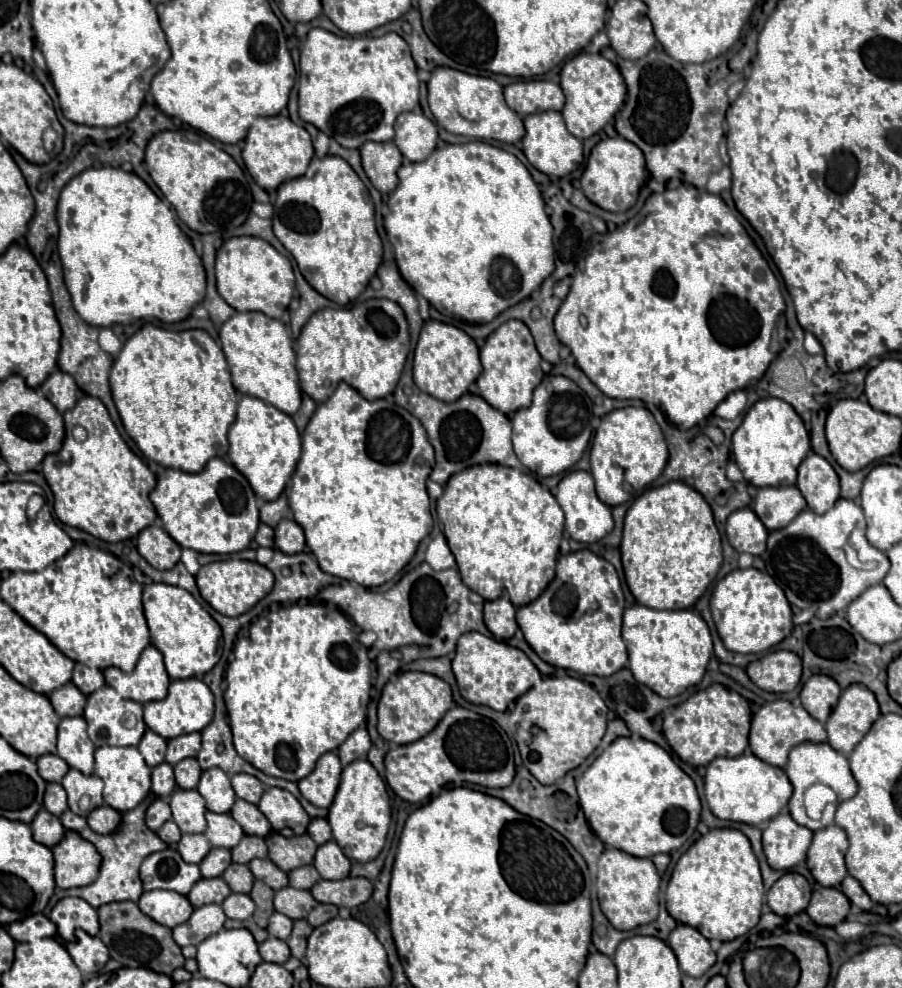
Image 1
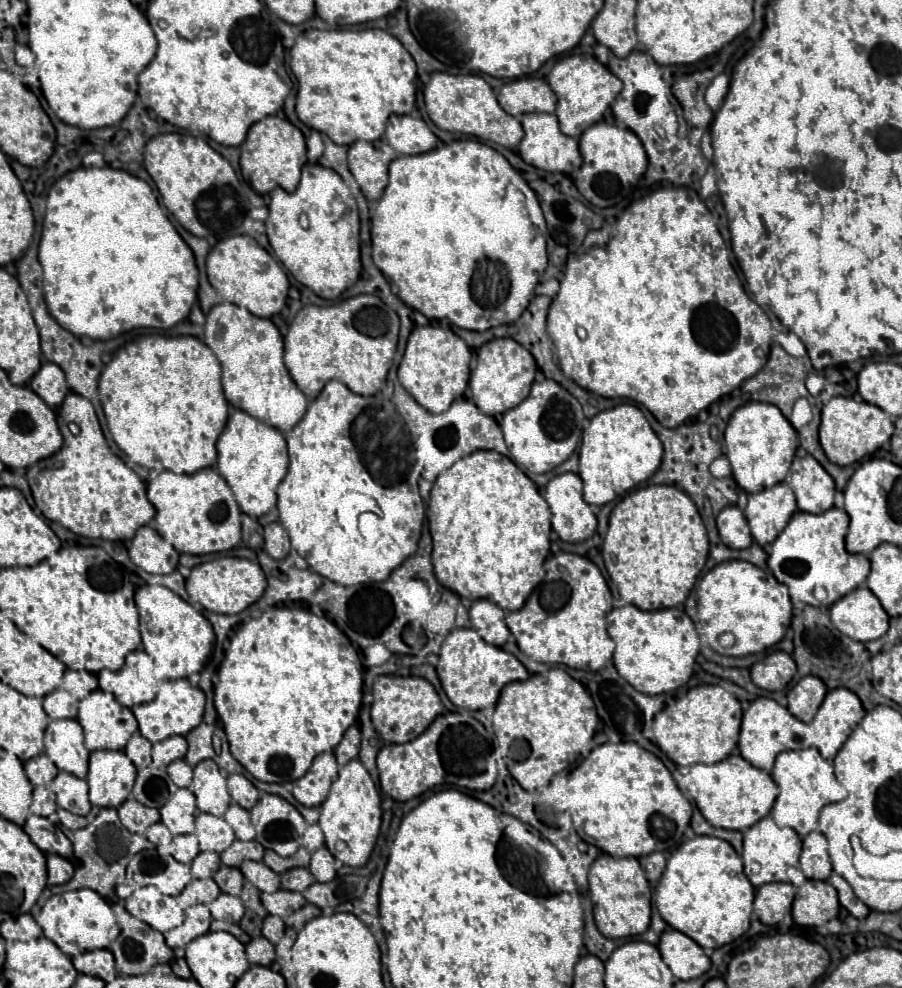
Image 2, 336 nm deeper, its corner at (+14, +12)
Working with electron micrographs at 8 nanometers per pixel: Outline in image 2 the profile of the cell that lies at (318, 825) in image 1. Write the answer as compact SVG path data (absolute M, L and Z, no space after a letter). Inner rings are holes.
M310 825L302 837L302 845L308 849L308 851L316 851L320 847L324 847L324 835L320 831L318 825Z

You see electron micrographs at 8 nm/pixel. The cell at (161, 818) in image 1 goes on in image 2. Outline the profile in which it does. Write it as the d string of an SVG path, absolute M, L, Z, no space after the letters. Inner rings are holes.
M136 799L124 801L124 805L118 807L118 815L120 815L122 825L124 825L128 831L138 833L138 835L142 835L152 823L160 821L158 809L140 805Z

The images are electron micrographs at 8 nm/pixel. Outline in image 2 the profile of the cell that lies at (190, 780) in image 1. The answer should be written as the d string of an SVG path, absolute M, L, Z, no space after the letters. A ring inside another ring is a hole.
M176 759L168 765L168 775L178 787L188 787L192 783L192 767L184 759Z

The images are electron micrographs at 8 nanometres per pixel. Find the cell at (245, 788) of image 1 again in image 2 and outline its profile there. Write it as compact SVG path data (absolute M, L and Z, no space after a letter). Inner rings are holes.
M240 773L228 775L228 793L232 801L244 809L252 809L252 805L258 801L258 789Z

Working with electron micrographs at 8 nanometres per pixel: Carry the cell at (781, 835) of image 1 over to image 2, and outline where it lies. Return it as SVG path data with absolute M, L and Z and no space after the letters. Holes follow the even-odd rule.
M764 817L756 825L746 829L742 859L744 859L744 867L746 867L746 873L748 873L748 879L752 881L752 885L760 887L760 885L772 883L772 881L788 881L786 869L798 867L800 845L802 845L800 835L790 827L778 827L772 817Z

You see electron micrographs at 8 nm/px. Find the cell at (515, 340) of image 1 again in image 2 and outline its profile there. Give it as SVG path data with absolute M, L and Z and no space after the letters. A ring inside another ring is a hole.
M510 337L492 339L476 351L476 359L478 365L472 369L470 375L470 391L472 391L472 401L482 413L490 417L502 415L504 411L524 401L524 397L528 397L528 389L536 373L536 361L530 355L530 351L526 351L520 343L516 343Z

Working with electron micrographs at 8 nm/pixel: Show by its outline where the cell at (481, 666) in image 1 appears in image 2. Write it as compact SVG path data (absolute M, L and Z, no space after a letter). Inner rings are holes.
M454 629L442 643L436 673L442 687L456 707L480 711L496 705L498 695L506 683L528 679L526 667L508 651L486 643L476 629Z

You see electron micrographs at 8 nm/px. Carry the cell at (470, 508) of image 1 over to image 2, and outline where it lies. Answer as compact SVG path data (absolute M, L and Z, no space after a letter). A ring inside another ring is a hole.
M474 451L438 475L430 491L428 523L434 541L432 565L438 581L470 601L490 599L502 609L516 611L544 579L544 559L550 549L550 509L526 473L496 451Z

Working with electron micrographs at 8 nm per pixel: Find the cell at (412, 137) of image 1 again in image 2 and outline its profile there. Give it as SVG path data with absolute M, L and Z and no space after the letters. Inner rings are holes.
M390 115L384 137L400 155L418 155L434 149L438 143L430 127L422 119L410 115Z

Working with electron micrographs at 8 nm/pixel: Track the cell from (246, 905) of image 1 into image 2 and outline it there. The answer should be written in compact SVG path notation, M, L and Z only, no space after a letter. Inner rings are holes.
M220 893L212 903L208 903L208 909L214 919L232 921L232 923L238 923L244 915L242 901L236 895L228 895L228 893Z

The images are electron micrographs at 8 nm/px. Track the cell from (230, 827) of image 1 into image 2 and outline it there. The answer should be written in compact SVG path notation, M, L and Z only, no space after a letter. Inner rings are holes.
M196 813L196 837L200 843L200 851L216 851L222 853L236 839L232 827L216 815Z

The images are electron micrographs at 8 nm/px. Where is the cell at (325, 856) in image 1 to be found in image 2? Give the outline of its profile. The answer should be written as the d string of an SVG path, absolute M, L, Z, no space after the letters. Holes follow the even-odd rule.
M320 847L312 853L308 869L316 877L316 881L332 881L336 877L336 859L332 857L332 853L328 853L326 847Z

